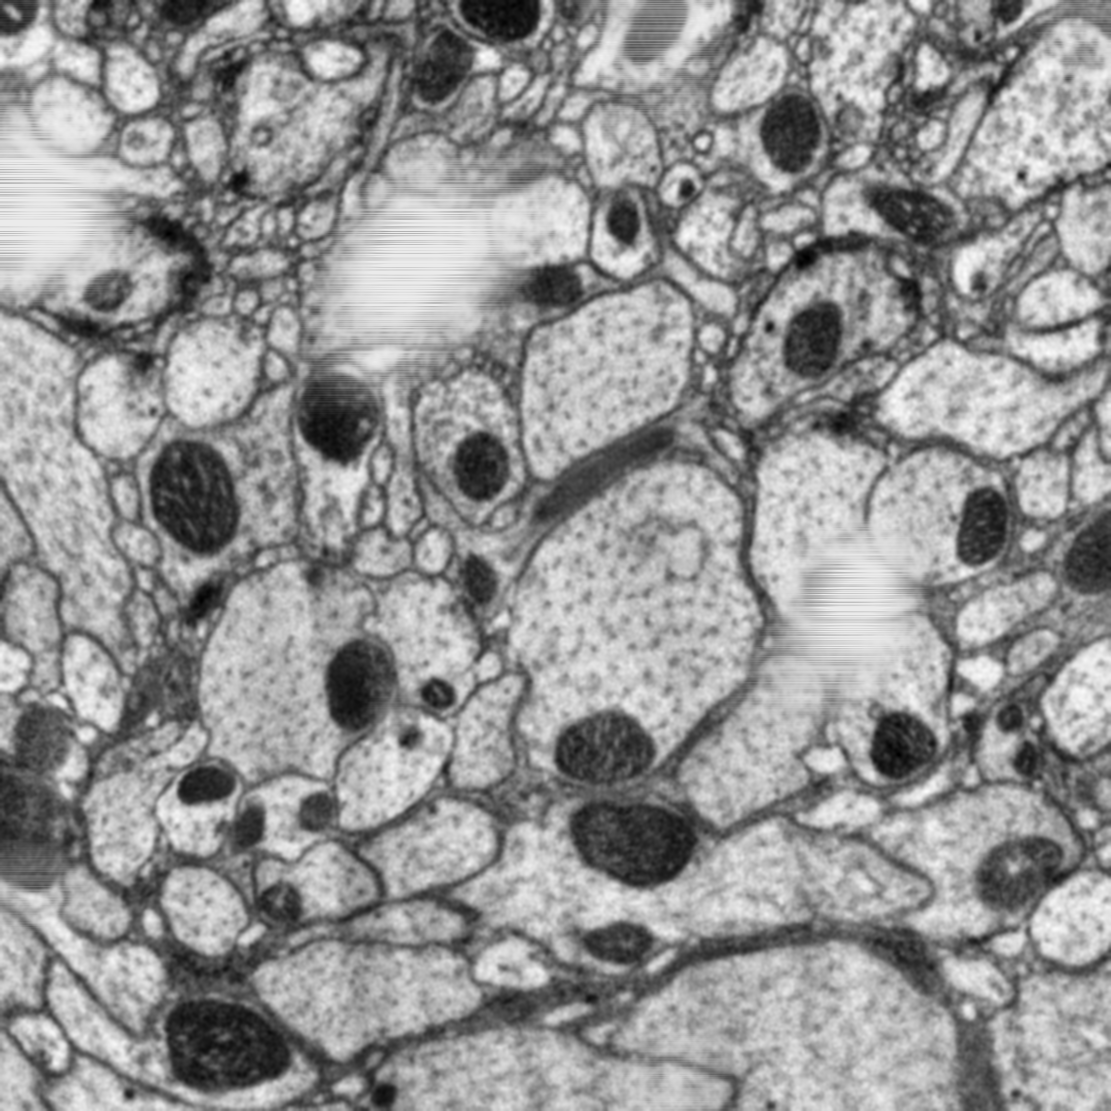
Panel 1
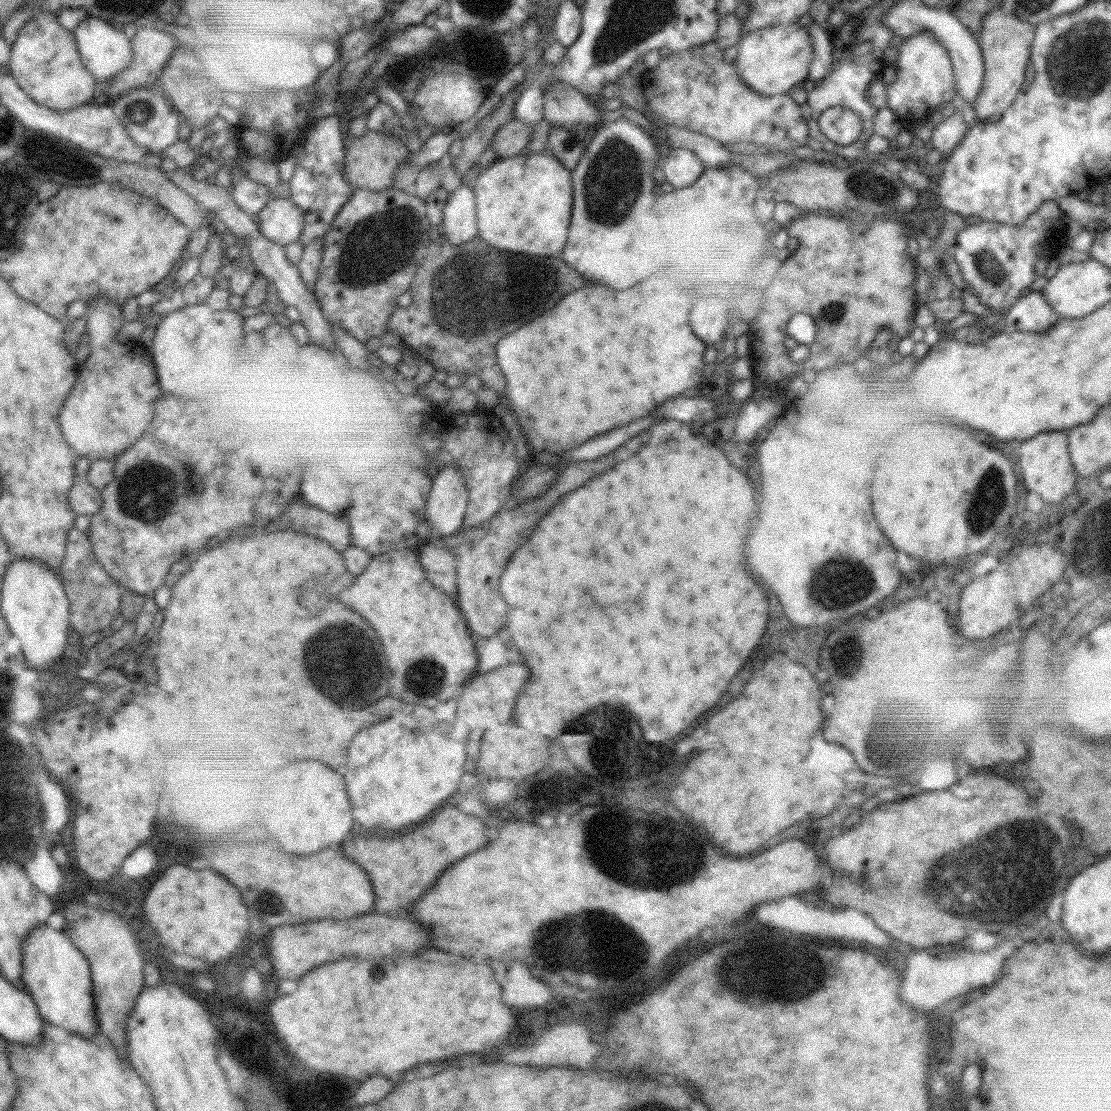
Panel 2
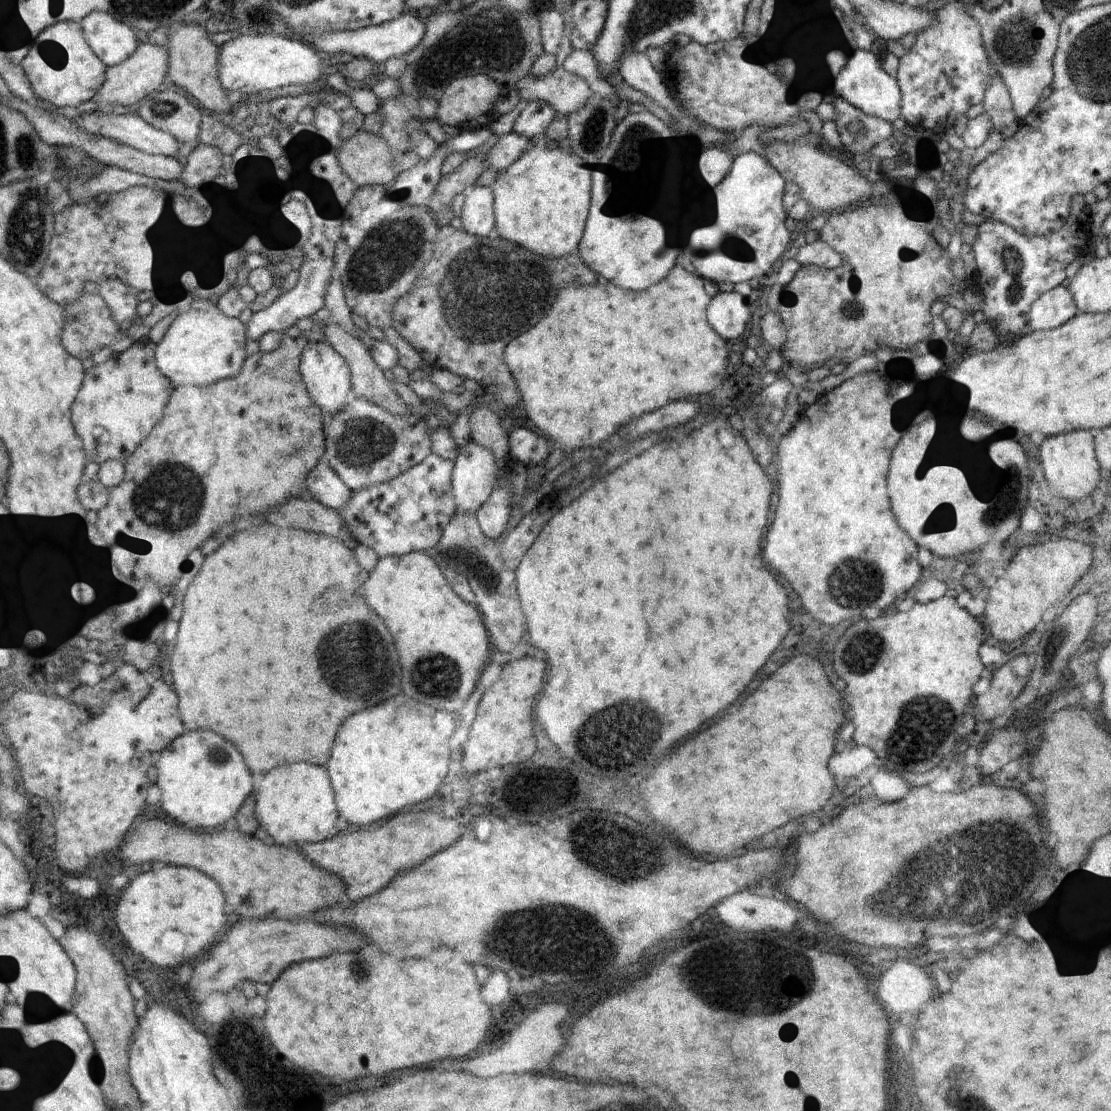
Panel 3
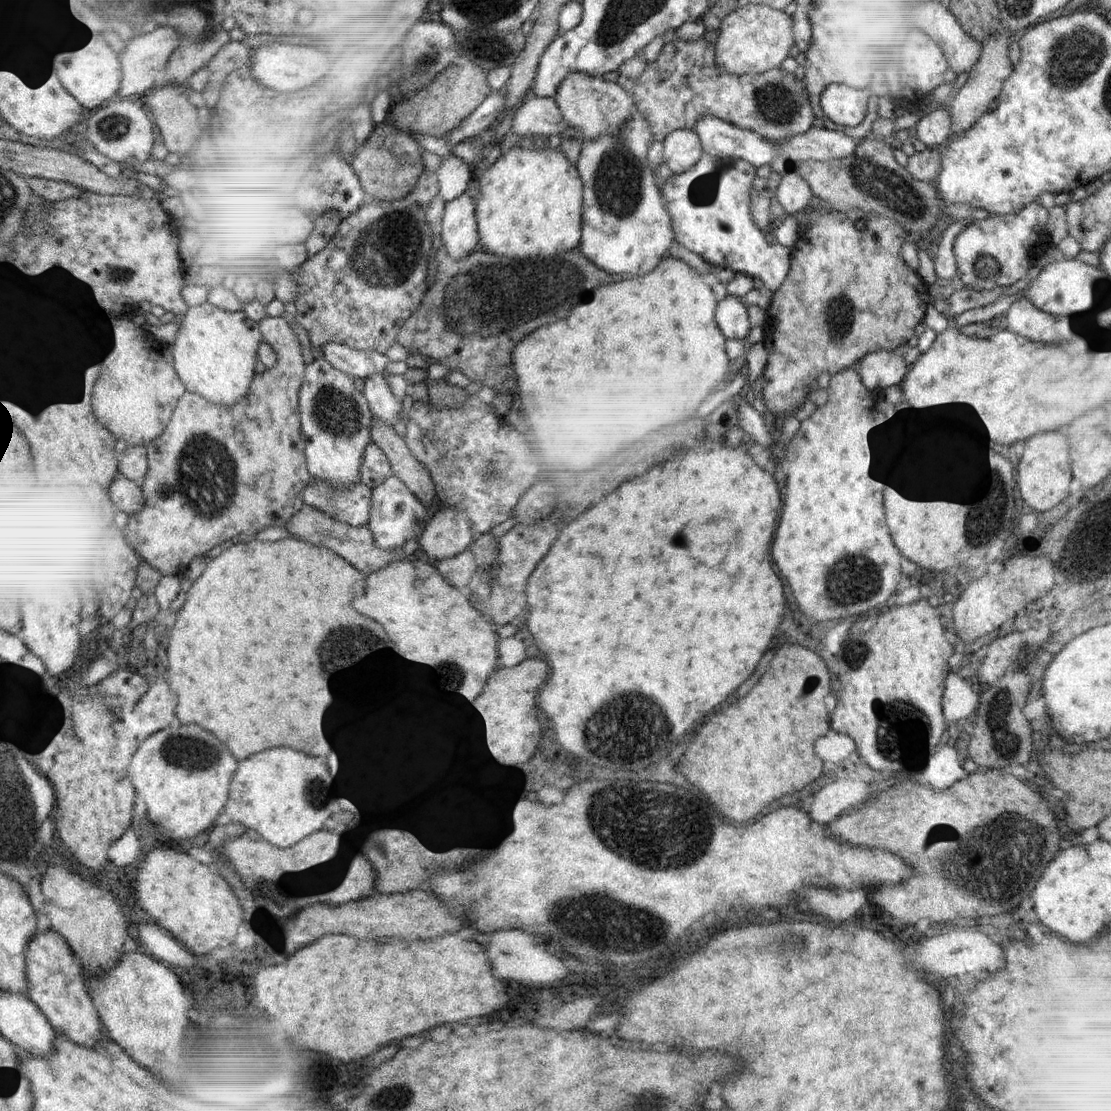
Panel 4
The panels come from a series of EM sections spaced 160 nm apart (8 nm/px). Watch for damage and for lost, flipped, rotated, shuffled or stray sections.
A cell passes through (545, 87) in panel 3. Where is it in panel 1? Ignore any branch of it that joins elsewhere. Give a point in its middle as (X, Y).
(621, 146)

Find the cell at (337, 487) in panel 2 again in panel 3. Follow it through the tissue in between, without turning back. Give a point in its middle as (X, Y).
(323, 485)

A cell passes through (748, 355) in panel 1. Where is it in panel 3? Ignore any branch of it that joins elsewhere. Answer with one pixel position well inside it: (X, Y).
(893, 270)

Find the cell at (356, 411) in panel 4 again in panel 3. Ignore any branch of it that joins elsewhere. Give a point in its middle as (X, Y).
(327, 376)

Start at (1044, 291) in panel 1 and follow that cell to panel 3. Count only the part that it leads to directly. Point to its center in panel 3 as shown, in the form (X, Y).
(1103, 285)

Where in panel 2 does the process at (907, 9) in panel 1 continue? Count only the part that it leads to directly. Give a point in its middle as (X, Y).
(859, 58)

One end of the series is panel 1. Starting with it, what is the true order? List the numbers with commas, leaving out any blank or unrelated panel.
1, 4, 2, 3

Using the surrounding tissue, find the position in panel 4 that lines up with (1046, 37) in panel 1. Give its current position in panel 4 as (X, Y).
(1045, 39)

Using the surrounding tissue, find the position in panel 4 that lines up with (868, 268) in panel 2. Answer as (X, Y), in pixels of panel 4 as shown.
(878, 259)

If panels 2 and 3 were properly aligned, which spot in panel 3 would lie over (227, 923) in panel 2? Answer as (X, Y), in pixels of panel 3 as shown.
(211, 921)

